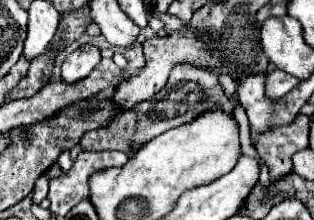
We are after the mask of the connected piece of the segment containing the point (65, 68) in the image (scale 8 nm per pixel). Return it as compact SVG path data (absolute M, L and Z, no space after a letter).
M86 44L78 50L74 50L70 56L66 56L62 68L60 68L60 78L62 82L70 84L76 80L82 80L84 76L90 74L90 70L96 68L96 64L100 62L100 48Z

